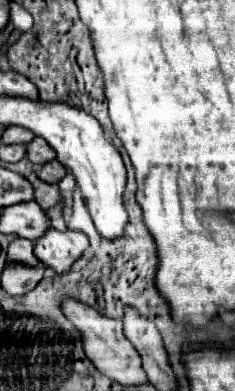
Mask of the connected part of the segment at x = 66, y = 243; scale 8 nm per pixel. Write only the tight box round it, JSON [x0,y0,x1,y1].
[35,230,89,274]

